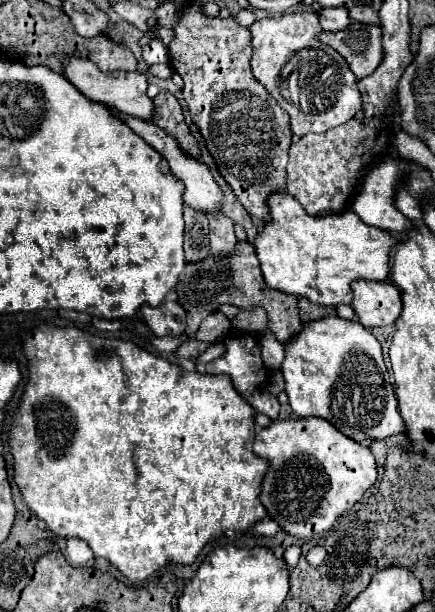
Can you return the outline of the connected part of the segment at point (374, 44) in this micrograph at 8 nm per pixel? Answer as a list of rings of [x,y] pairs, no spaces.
[[[352,22],[346,30],[340,32],[322,32],[320,40],[330,44],[340,56],[346,58],[354,76],[370,76],[384,56],[380,26],[368,26]]]

